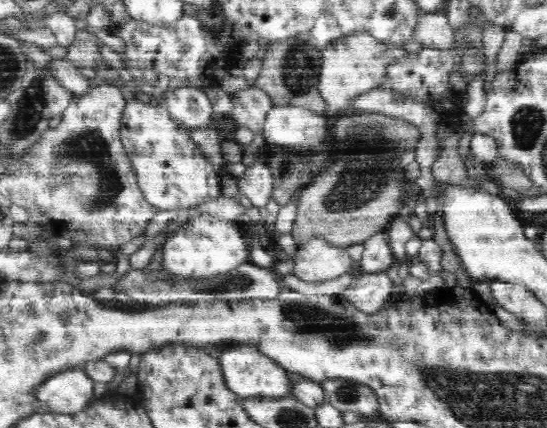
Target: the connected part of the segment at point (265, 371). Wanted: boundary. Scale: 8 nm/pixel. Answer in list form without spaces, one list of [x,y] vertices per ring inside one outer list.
[[[233,344],[227,346],[219,357],[223,377],[229,390],[233,391],[239,398],[243,399],[263,399],[290,397],[291,379],[287,375],[288,370],[281,367],[269,356],[263,355],[257,347],[245,344]]]

